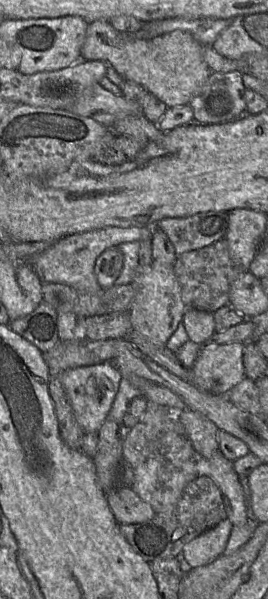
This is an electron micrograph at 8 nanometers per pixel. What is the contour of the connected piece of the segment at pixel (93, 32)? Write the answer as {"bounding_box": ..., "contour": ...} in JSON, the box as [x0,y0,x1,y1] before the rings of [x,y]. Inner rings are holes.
{"bounding_box":[80,20,211,108],"contour":[[[97,20],[87,27],[80,60],[100,60],[111,66],[124,80],[143,86],[168,108],[188,105],[208,80],[211,70],[204,60],[204,46],[185,31],[140,39],[133,33],[116,30],[109,21]]]}

